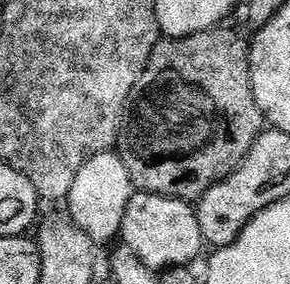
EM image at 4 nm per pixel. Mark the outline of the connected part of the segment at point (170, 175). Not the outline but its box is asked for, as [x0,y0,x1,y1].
[116,27,264,203]

